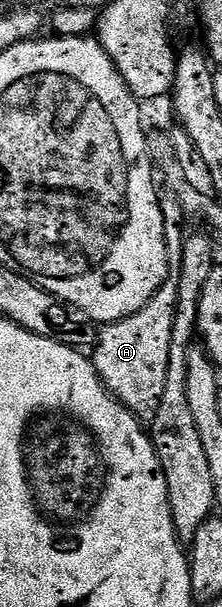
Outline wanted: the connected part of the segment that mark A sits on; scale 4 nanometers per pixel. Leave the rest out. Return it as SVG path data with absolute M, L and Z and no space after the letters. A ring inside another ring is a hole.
M164 281L159 291L130 317L100 326L91 360L106 389L142 423L152 423L167 383L167 359L171 357L171 326L175 323L177 283Z

